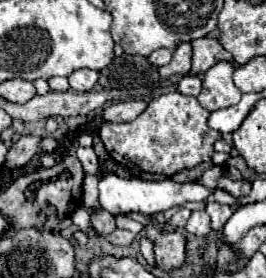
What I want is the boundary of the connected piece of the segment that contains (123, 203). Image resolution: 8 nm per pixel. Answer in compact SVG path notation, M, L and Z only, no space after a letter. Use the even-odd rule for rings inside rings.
M106 175L98 183L100 191L100 205L114 217L120 213L142 213L142 215L154 215L154 213L164 213L166 209L174 205L182 205L186 201L202 201L208 199L214 189L204 187L200 183L176 183L172 179L164 181L144 181L138 177L132 179L122 179L118 175Z

